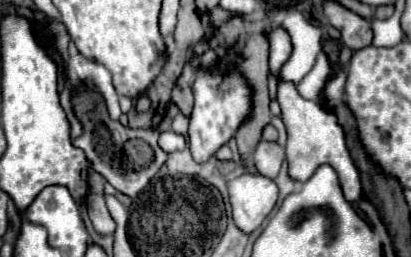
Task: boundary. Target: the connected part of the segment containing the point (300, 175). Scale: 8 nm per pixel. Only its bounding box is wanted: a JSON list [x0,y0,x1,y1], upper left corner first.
[277,82,361,202]

